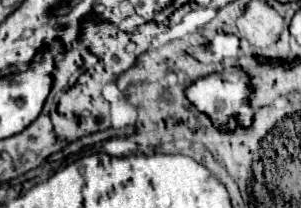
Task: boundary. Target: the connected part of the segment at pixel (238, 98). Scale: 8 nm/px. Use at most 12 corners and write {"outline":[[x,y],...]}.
{"outline":[[230,67],[186,95],[220,129],[250,125],[240,113],[248,77]]}

